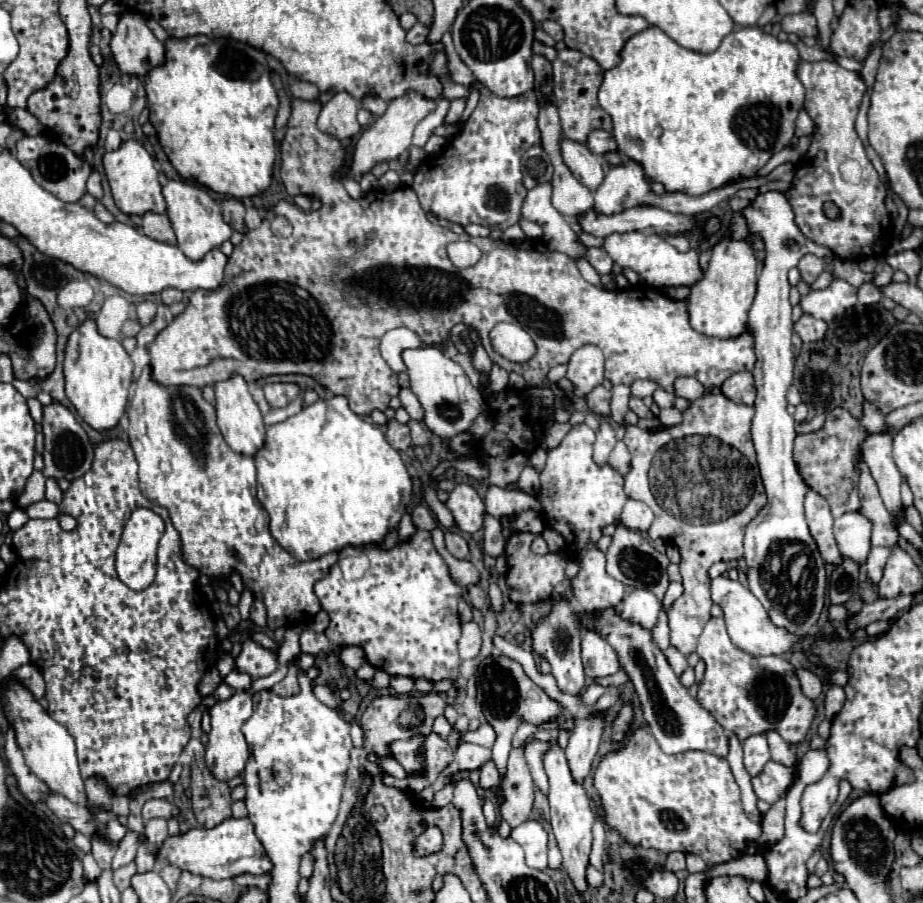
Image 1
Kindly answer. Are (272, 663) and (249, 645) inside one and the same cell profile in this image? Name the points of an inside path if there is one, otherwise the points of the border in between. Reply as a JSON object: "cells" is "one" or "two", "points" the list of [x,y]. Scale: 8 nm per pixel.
{"cells":"one","points":[[260,657]]}

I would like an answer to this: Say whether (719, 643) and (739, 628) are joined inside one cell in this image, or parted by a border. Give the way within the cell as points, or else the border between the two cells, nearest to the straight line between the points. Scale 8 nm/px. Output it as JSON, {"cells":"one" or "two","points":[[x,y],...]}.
{"cells":"two","points":[[723,617],[727,626],[728,636],[730,637],[730,640],[741,651],[746,652],[746,654],[755,657],[788,656]]}

